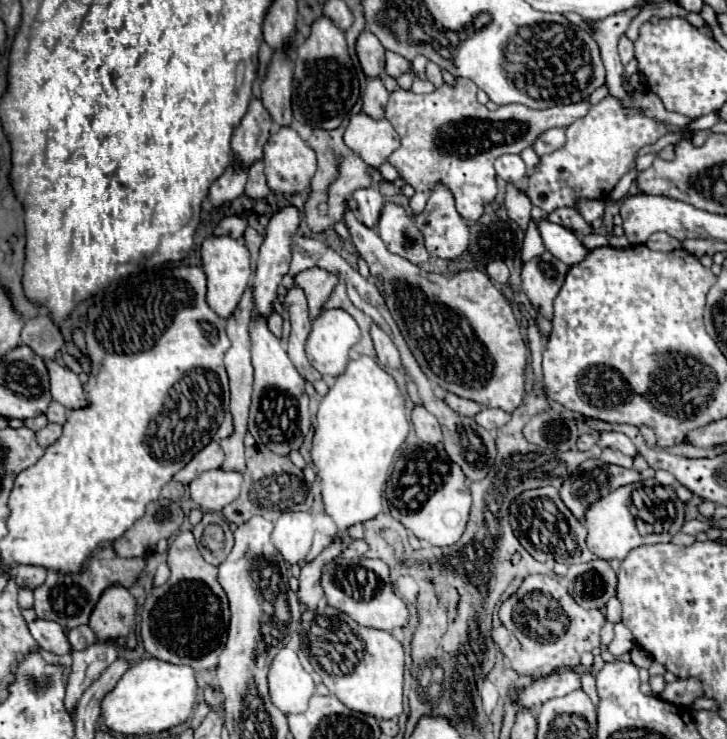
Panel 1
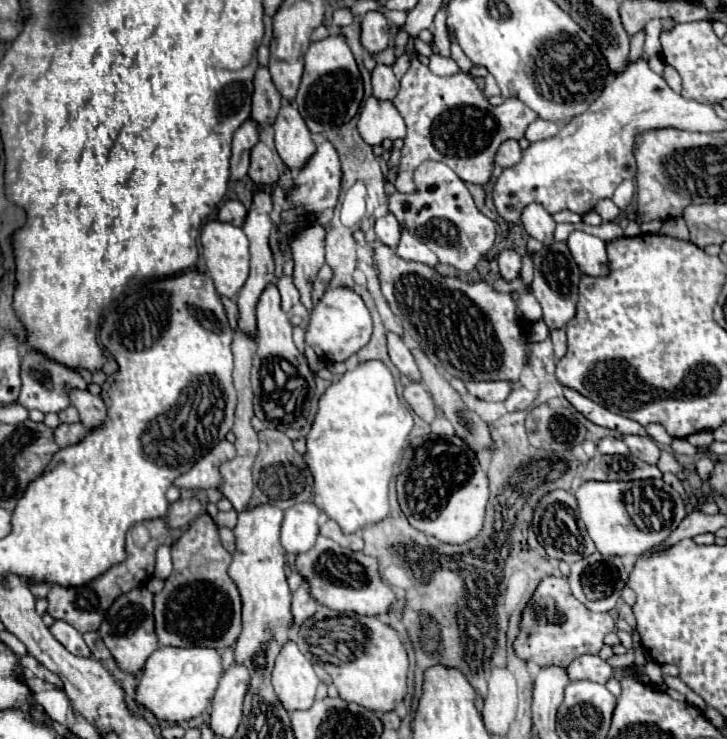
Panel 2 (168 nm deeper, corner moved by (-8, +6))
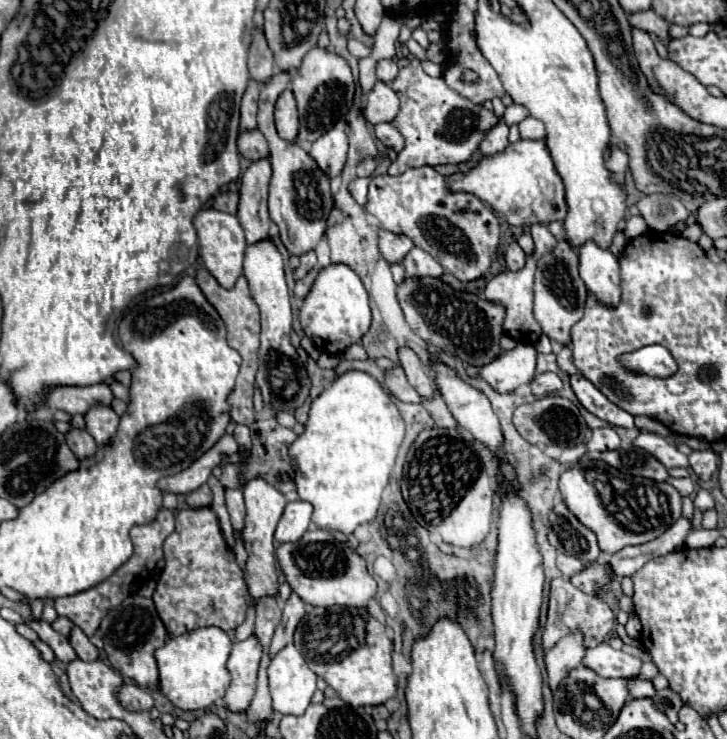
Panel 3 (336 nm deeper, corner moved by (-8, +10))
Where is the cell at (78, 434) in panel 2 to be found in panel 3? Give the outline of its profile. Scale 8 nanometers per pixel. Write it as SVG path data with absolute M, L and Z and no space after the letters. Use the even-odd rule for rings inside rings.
M73 427L73 429L69 429L65 439L67 439L69 449L73 449L73 453L79 459L85 459L85 457L89 457L89 455L93 455L97 451L97 443L93 441L93 437L85 429Z

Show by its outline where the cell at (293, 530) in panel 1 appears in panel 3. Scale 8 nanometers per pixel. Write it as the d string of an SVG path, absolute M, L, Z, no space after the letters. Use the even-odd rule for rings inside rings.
M301 499L289 501L285 511L283 511L283 517L277 525L275 541L277 543L299 541L311 525L311 515L313 515L313 505L309 505L307 501L301 501Z

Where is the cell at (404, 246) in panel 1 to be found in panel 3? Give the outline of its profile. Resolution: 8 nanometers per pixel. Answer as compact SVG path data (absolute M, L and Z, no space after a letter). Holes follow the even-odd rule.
M413 247L405 255L403 267L405 267L407 275L411 275L411 277L441 277L443 275L443 267L439 265L439 261L417 247Z

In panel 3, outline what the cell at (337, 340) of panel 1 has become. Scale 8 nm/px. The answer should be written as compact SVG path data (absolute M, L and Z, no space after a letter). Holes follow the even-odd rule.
M329 265L321 269L299 311L299 321L305 335L323 353L339 355L347 347L361 343L371 325L371 309L367 291L355 271L351 271L347 265Z

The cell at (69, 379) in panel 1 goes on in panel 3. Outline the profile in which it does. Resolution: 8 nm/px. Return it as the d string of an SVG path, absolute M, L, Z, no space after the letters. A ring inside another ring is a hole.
M93 405L89 413L85 413L85 423L87 423L87 433L93 435L97 445L107 443L119 425L119 415L107 407L107 405Z

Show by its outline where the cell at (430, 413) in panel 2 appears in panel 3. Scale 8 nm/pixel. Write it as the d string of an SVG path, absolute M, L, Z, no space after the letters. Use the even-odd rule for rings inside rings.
M395 365L391 371L385 371L385 383L387 383L387 389L401 401L405 403L421 403L421 397L419 393L409 385L403 369L399 365Z

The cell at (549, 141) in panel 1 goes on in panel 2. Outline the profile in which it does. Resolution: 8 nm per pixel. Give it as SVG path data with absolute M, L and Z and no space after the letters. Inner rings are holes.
M535 119L527 131L525 131L525 139L535 143L535 141L543 141L543 139L549 139L553 135L557 135L559 131L559 125L557 123L551 123L551 121L543 121L543 119Z

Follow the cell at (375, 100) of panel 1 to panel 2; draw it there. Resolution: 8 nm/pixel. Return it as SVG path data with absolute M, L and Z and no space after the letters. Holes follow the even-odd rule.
M375 65L373 69L373 95L377 99L393 99L399 89L399 81L389 65Z

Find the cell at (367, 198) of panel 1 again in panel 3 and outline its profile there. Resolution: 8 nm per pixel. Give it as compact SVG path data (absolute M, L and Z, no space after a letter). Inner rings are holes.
M379 229L379 251L387 259L387 263L401 261L411 247L413 247L413 241L409 241L409 237L389 233L387 229Z

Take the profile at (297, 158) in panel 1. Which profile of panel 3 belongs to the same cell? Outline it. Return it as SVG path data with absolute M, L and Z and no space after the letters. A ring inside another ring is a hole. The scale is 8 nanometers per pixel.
M289 89L283 91L275 103L275 125L277 125L277 133L281 139L285 141L297 139L297 133L299 133L297 103Z

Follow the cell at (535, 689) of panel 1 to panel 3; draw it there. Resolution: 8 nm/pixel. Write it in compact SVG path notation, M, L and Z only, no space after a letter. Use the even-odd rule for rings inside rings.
M609 643L587 649L581 663L601 677L635 677L643 667L643 661L639 657L615 651L613 647L609 647Z

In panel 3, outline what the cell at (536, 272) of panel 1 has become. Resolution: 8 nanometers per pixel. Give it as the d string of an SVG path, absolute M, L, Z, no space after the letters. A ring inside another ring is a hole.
M567 237L557 239L555 249L545 253L537 261L535 317L537 317L543 333L561 345L567 345L571 341L569 329L573 327L573 323L577 323L583 317L583 307L585 307L585 299L587 299L587 287L579 277L577 265L579 265L577 263L577 249L573 249L573 245L569 245Z

